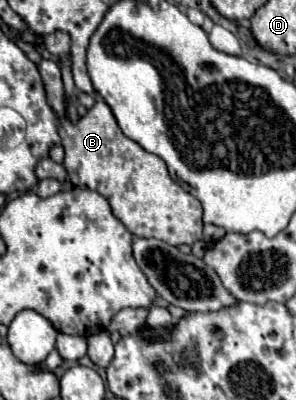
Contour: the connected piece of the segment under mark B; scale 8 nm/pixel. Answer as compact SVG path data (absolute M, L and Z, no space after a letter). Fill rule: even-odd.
M44 59L40 75L48 93L48 105L58 115L58 133L66 151L64 169L68 179L76 187L86 187L104 195L114 215L132 231L134 237L154 237L168 245L194 245L202 239L202 205L196 197L186 193L170 175L164 161L152 153L146 153L138 143L124 137L110 107L96 95L96 105L90 113L70 121L66 117L66 105L60 97L60 67L52 59Z

